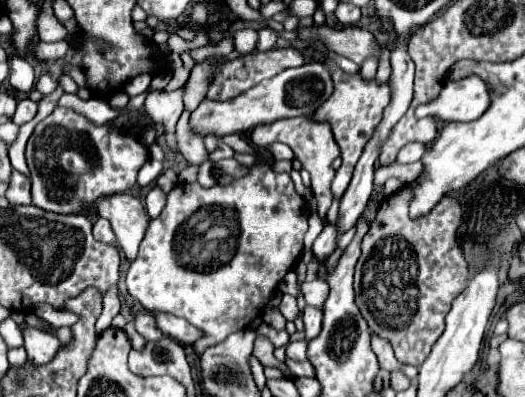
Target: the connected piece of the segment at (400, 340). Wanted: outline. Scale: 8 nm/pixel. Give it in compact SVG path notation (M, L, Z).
M406 184L400 192L382 200L376 220L362 238L354 292L356 306L372 334L386 338L392 344L398 362L418 368L424 358L428 358L436 338L444 332L444 318L452 300L468 286L470 270L456 238L462 222L460 202L452 196L442 196L428 214L410 218L412 188L412 184Z

